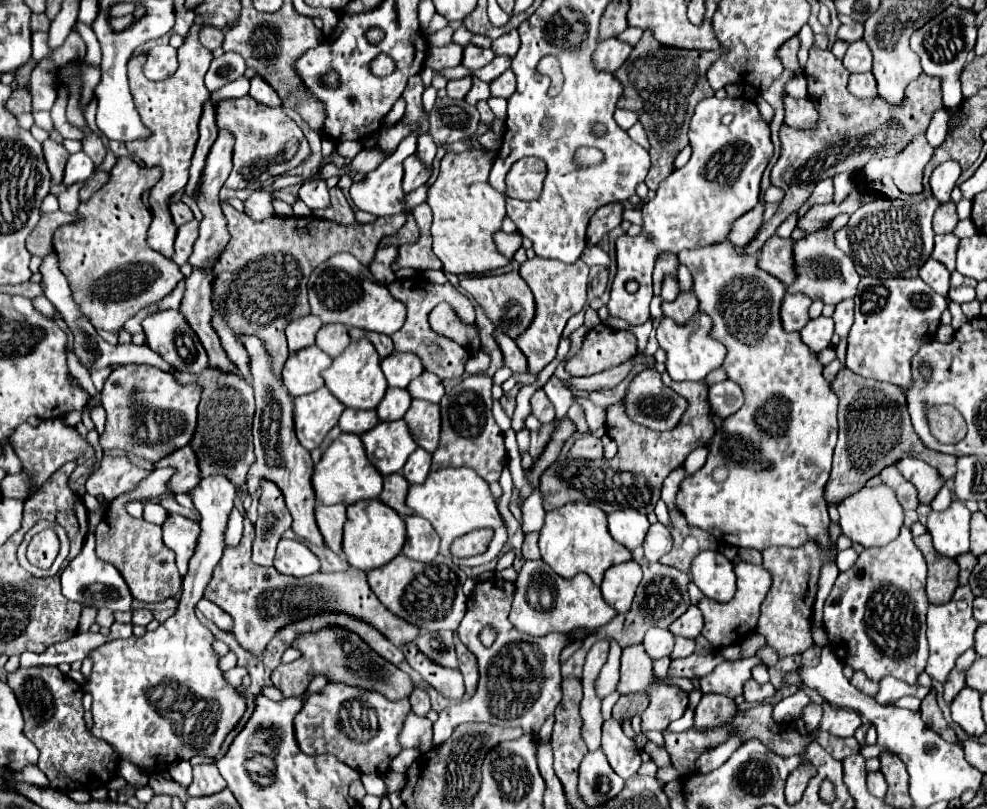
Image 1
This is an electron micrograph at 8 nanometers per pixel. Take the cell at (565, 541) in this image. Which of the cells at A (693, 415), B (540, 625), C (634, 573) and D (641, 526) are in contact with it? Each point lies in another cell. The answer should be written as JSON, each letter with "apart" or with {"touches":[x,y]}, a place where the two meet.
{"A":{"touches":[580,501]},"B":{"touches":[568,577]},"C":{"touches":[610,568]},"D":{"touches":[614,538]}}

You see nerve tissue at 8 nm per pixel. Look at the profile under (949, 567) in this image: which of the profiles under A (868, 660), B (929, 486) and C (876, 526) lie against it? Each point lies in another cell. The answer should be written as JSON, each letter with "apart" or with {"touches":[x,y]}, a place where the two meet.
{"A":{"touches":[927,569]},"B":"apart","C":"apart"}

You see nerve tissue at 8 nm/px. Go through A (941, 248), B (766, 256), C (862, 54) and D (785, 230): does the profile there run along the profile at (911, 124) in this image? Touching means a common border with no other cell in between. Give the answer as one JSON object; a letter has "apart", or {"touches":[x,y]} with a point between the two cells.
{"A":"apart","B":{"touches":[766,241]},"C":{"touches":[844,66]},"D":{"touches":[784,220]}}

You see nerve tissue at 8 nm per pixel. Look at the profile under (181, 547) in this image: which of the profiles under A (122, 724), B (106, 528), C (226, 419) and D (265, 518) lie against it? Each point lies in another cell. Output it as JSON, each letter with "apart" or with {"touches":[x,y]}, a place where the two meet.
{"A":{"touches":[194,550]},"B":{"touches":[171,550]},"C":"apart","D":"apart"}

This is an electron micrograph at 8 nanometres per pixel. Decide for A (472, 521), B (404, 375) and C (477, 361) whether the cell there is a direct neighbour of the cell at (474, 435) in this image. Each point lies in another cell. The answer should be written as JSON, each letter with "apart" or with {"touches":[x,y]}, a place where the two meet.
{"A":{"touches":[466,467]},"B":"apart","C":{"touches":[477,373]}}

